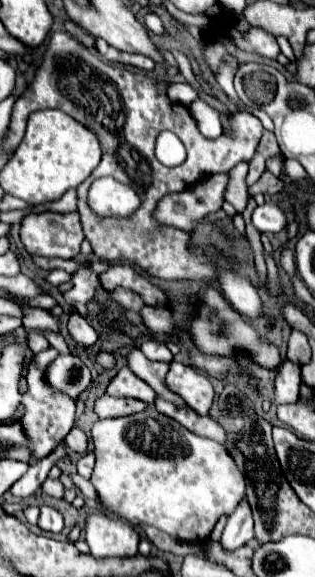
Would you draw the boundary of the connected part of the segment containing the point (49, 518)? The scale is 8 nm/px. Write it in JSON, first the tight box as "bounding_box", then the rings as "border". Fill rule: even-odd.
{"bounding_box":[37,505,63,533],"border":[[[43,505],[41,507],[41,515],[39,515],[39,523],[37,523],[43,531],[51,531],[51,533],[61,533],[63,529],[63,517],[57,509]]]}

